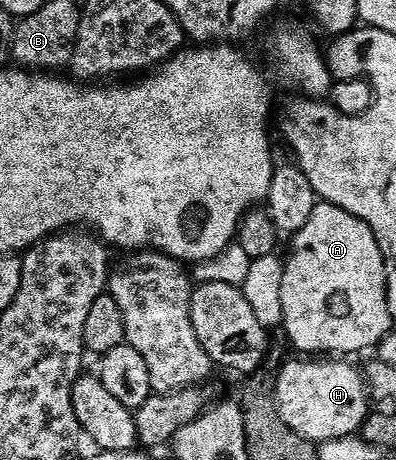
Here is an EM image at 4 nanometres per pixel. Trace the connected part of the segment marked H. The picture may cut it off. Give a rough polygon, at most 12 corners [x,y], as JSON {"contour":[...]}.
{"contour":[[344,359],[274,373],[282,423],[313,443],[353,436],[370,406]]}

